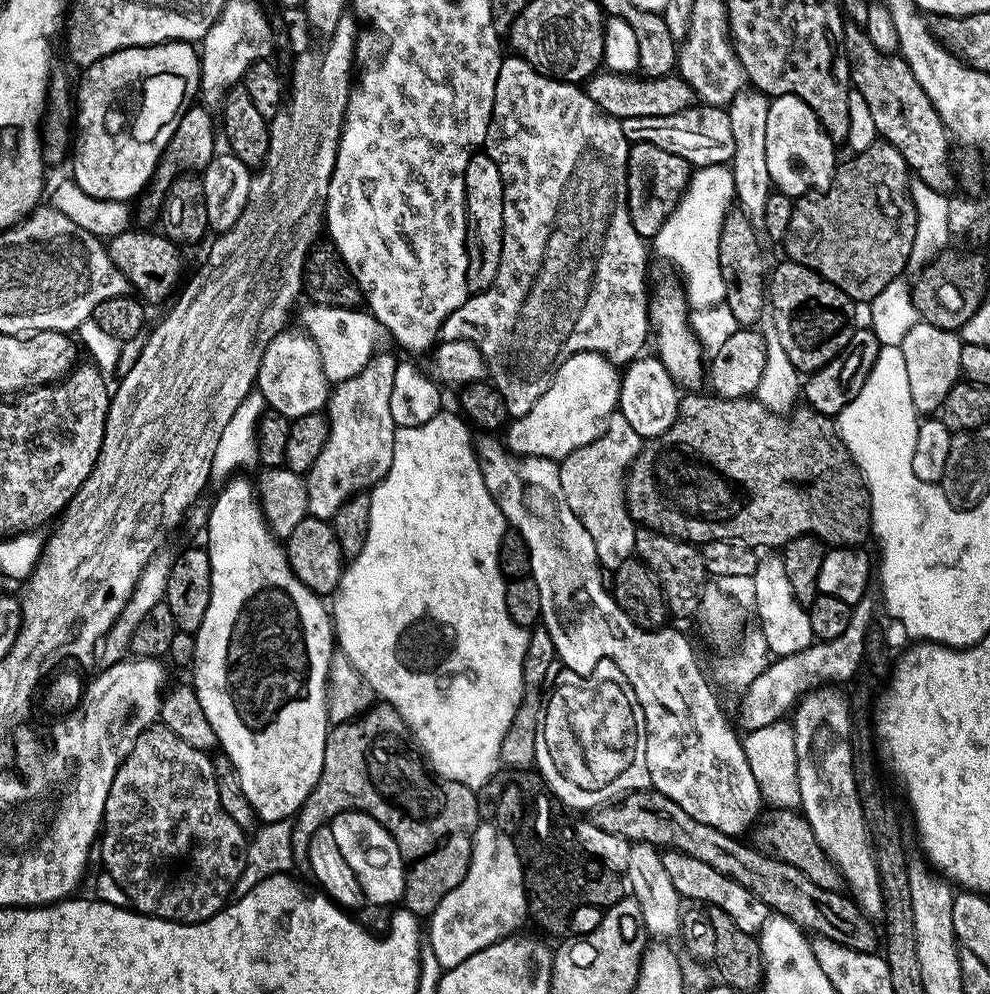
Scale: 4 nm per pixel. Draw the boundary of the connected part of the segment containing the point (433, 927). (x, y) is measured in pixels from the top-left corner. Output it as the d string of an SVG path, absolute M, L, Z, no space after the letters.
M482 822L477 826L472 839L470 866L466 870L466 878L438 902L426 924L426 940L430 943L430 951L438 958L441 969L447 970L458 966L458 962L466 962L470 954L478 954L486 946L498 942L503 936L511 936L516 928L528 916L528 894L524 890L524 867L520 865L520 856L516 853L516 841L502 830L498 830L491 822Z

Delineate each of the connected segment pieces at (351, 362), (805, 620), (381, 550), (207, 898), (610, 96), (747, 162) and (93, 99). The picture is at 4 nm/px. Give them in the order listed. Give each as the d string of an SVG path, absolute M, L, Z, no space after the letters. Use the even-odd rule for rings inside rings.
M311 302L305 305L300 312L299 327L314 342L322 358L322 370L329 385L335 386L354 378L354 374L361 372L372 361L372 357L383 349L380 347L386 342L389 343L388 331L367 310L322 306Z
M764 554L750 577L752 600L756 603L756 616L760 619L758 634L764 640L764 647L773 657L789 656L806 650L814 643L810 630L810 614L807 607L794 598L790 578L786 575L783 555ZM773 652L773 653L772 653Z
M442 410L434 414L430 422L422 422L422 426L396 429L394 462L390 462L388 473L370 492L370 526L366 542L359 554L351 557L350 563L344 569L340 584L330 600L330 615L334 640L339 651L344 652L346 658L350 658L354 670L358 670L362 678L366 678L377 697L385 704L392 704L394 710L398 710L432 771L442 778L462 782L462 786L467 788L481 790L480 788L487 786L488 779L502 768L502 740L506 738L506 732L510 729L511 720L518 710L523 694L522 666L529 629L518 626L518 622L510 618L510 610L506 610L506 577L500 573L498 566L498 550L502 538L506 535L506 521L490 490L486 490L480 462L476 458L474 436L468 433L469 425L463 415L453 412Z
M153 726L140 735L138 742L134 742L128 757L118 766L114 774L114 782L110 782L110 794L106 794L106 806L104 807L102 835L98 840L98 856L99 852L101 858L104 859L103 871L110 873L114 882L122 886L122 890L128 895L128 904L135 911L143 912L146 916L157 916L163 920L190 924L198 920L209 920L215 912L219 912L229 903L230 897L235 893L238 878L244 869L246 833L239 828L233 818L230 818L229 814L226 814L222 803L219 802L218 786L215 785L209 753L200 752L194 746L182 742L182 738L178 738L178 734L174 734L169 728Z
M602 70L588 78L584 89L591 101L608 116L619 121L628 118L677 115L693 107L696 102L693 88L676 74L661 78L647 78Z
M745 90L733 98L732 103L727 107L730 130L733 131L734 140L730 167L736 191L735 203L738 205L739 211L744 212L750 218L753 228L757 230L764 227L766 198L774 191L770 170L766 167L766 114L769 103L769 97L764 93Z
M167 40L161 44L123 48L114 54L106 54L98 62L87 65L83 72L78 107L74 112L71 179L82 191L90 194L90 198L135 201L152 183L152 175L160 165L164 148L172 141L182 110L187 109L200 92L199 51L187 40Z

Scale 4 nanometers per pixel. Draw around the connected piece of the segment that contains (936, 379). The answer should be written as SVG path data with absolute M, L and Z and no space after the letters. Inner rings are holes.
M916 322L916 325L900 340L900 356L904 359L902 370L910 378L910 398L914 398L917 413L939 413L946 394L954 385L961 383L960 367L964 344L959 335L950 330L942 330L933 324Z

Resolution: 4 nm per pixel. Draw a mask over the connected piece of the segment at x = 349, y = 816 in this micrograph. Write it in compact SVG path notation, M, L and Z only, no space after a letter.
M344 811L332 819L328 826L341 851L342 858L350 865L354 876L358 878L364 900L376 906L388 906L403 899L405 890L404 860L393 836L384 826L364 812Z

